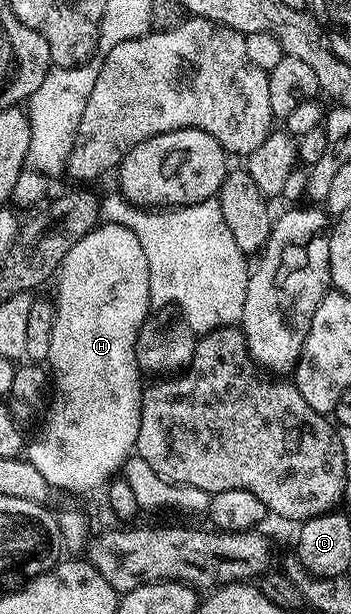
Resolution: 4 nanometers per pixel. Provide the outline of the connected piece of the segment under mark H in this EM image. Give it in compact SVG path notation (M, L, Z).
M116 223L98 224L90 233L77 237L74 240L71 251L63 259L61 268L55 274L57 281L57 298L51 301L51 320L49 322L49 359L48 368L51 370L51 393L53 389L53 402L48 402L47 412L44 414L45 422L37 433L33 442L28 442L27 459L47 479L47 483L54 490L67 489L71 493L85 493L88 489L104 486L124 466L137 447L137 435L139 433L139 415L141 414L141 391L143 381L140 381L137 360L135 359L135 343L141 330L141 324L151 312L149 303L149 268L147 267L147 255L143 255L143 247L139 239L135 239L135 231L127 231L127 227Z

